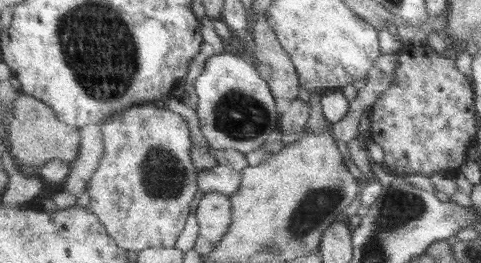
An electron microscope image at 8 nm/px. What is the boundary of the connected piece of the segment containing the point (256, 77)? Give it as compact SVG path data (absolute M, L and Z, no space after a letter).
M235 51L213 54L207 59L204 72L194 80L194 91L198 98L196 112L199 119L199 127L211 147L218 149L235 149L241 153L253 152L263 146L265 138L279 129L280 114L275 108L275 95L270 84L264 80L261 68L252 66L241 58Z

